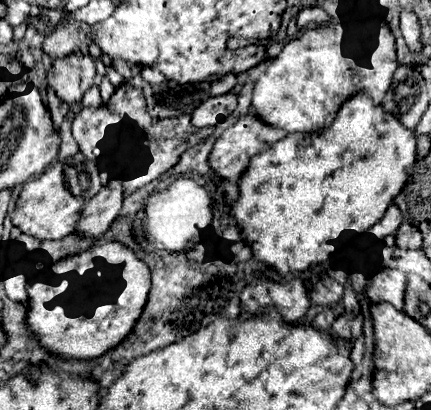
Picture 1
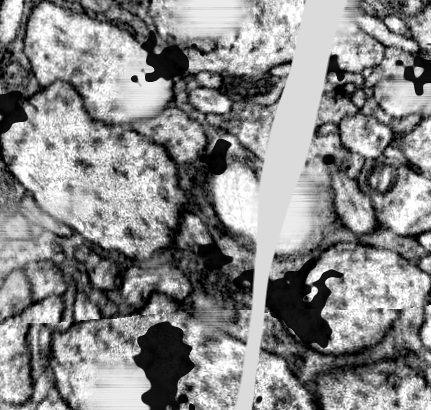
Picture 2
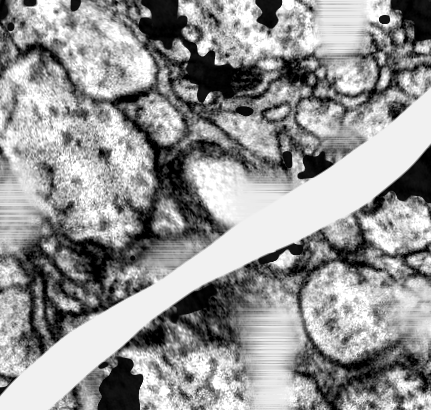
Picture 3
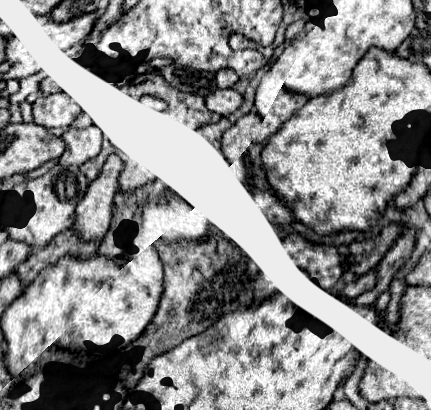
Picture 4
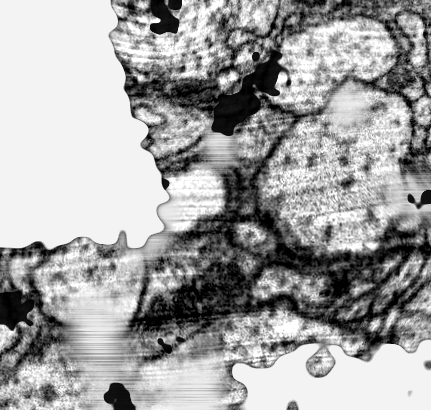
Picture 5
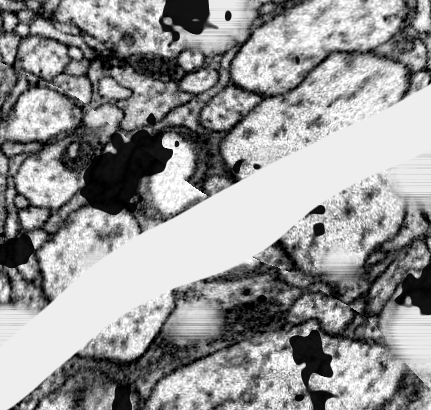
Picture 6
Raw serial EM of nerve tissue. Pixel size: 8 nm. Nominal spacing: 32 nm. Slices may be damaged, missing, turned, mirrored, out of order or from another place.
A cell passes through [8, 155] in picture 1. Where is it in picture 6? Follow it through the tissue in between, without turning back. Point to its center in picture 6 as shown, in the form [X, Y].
[40, 115]

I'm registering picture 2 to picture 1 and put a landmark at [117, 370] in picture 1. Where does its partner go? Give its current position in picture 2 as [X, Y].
[298, 368]

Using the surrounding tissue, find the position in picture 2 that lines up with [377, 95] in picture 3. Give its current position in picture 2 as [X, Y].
[424, 117]

